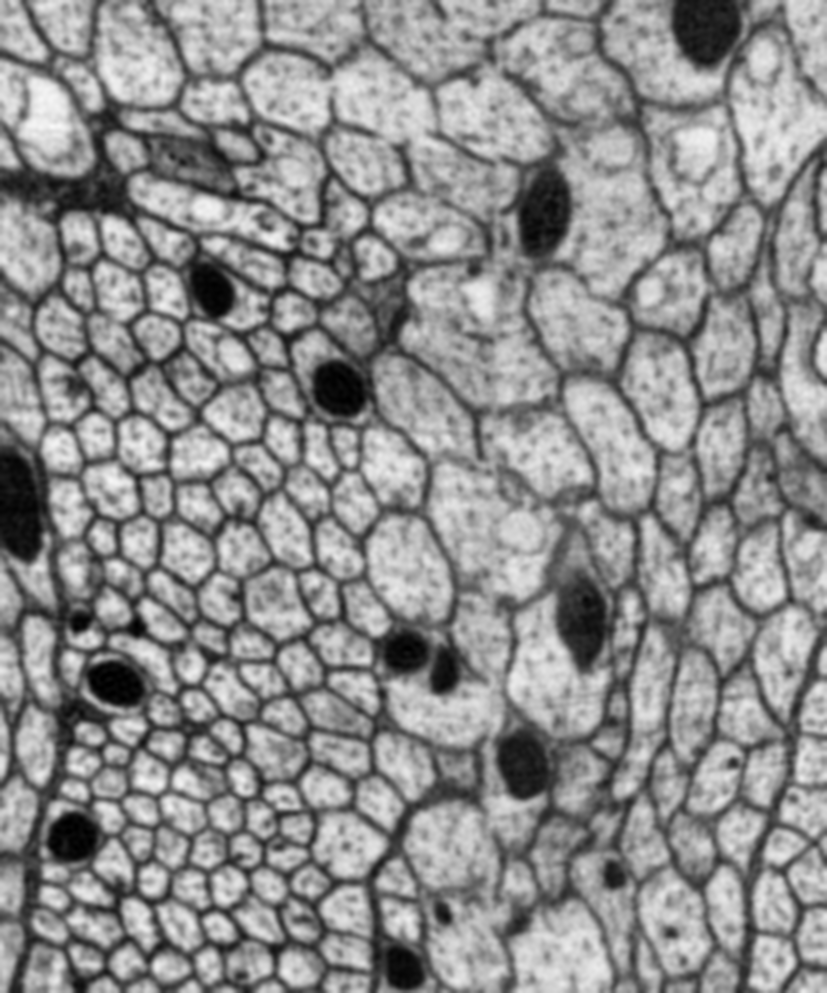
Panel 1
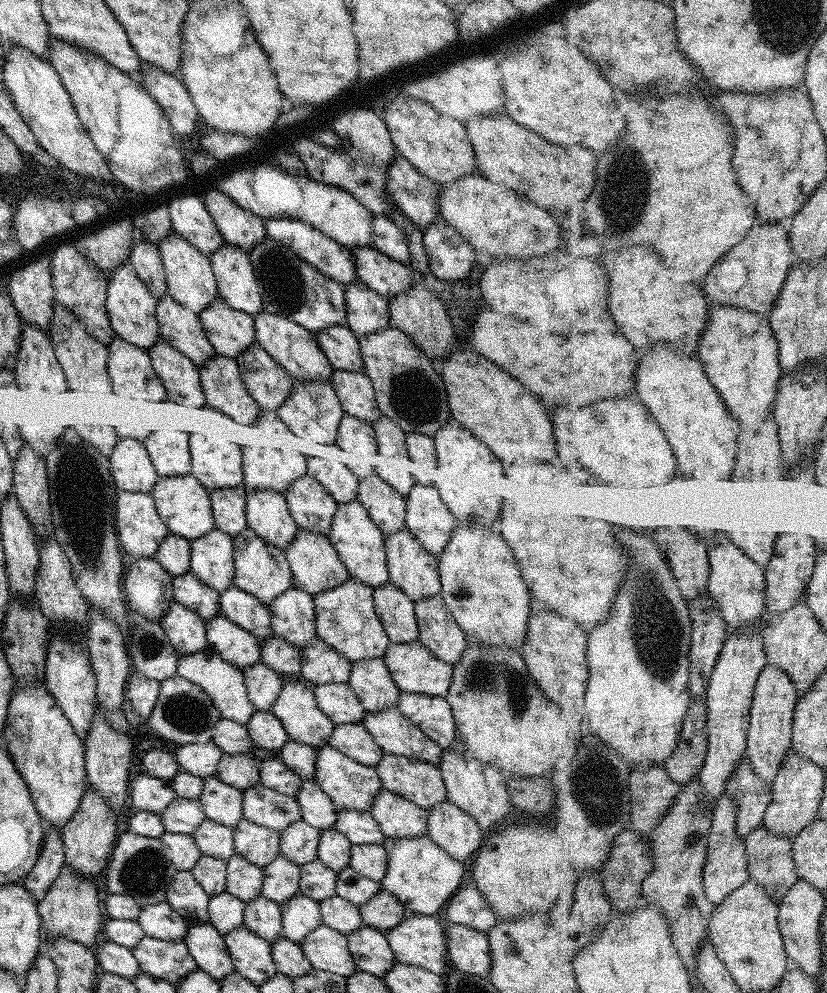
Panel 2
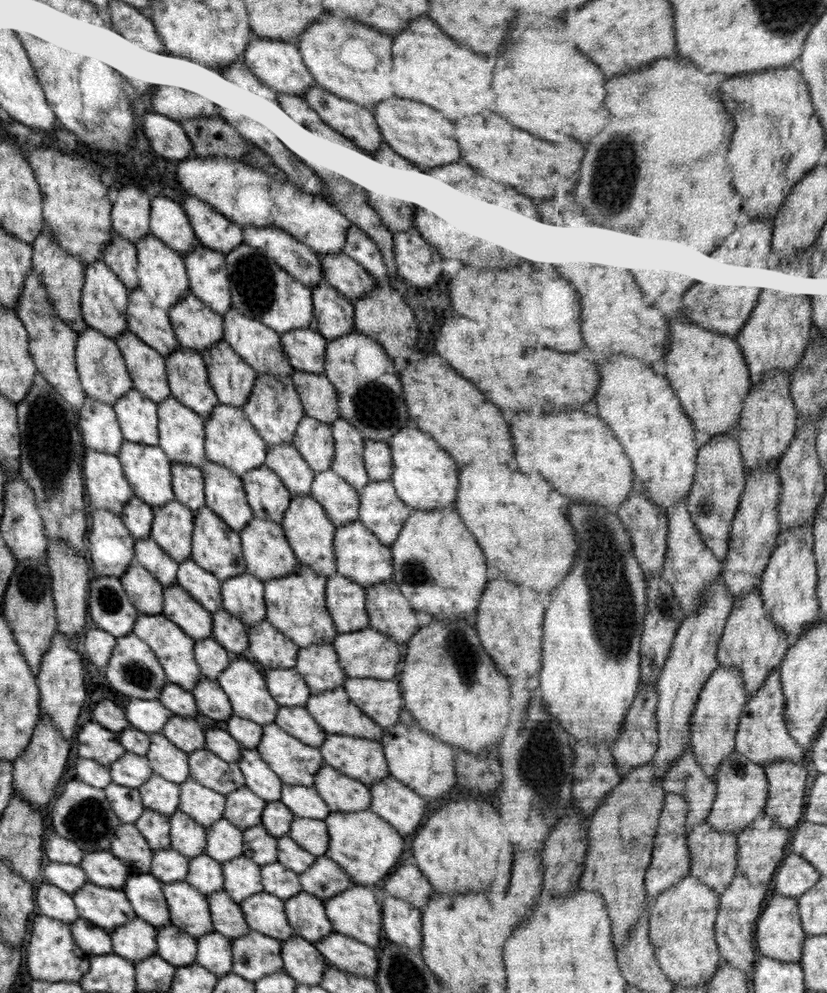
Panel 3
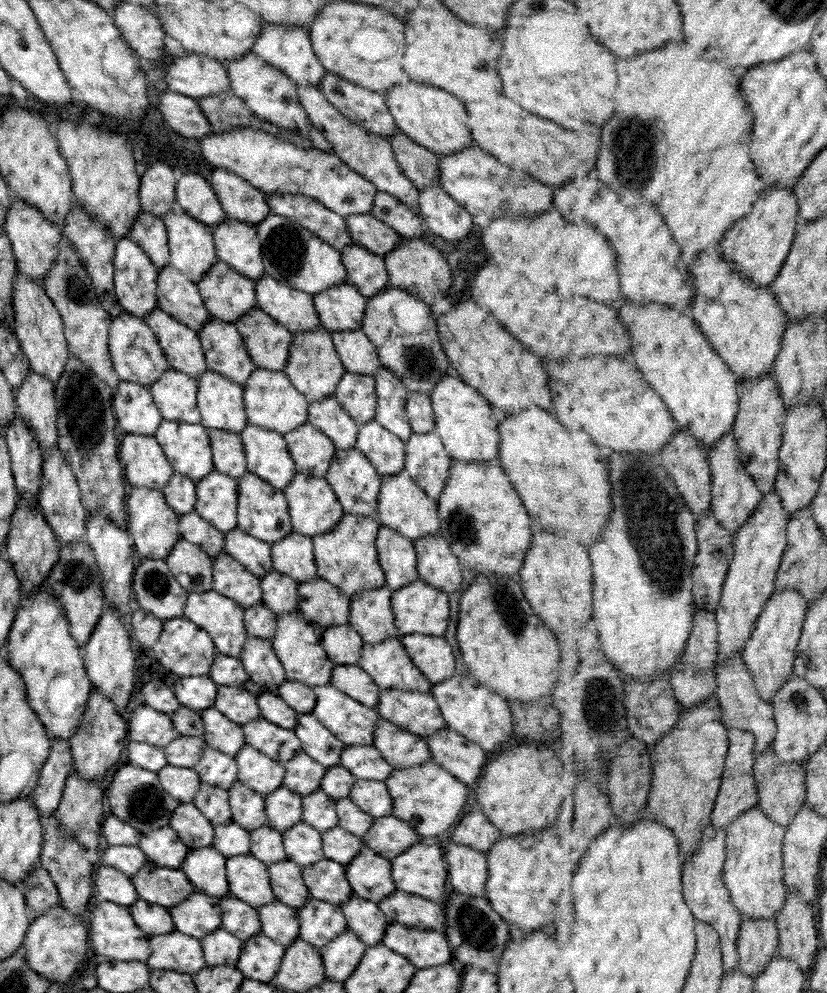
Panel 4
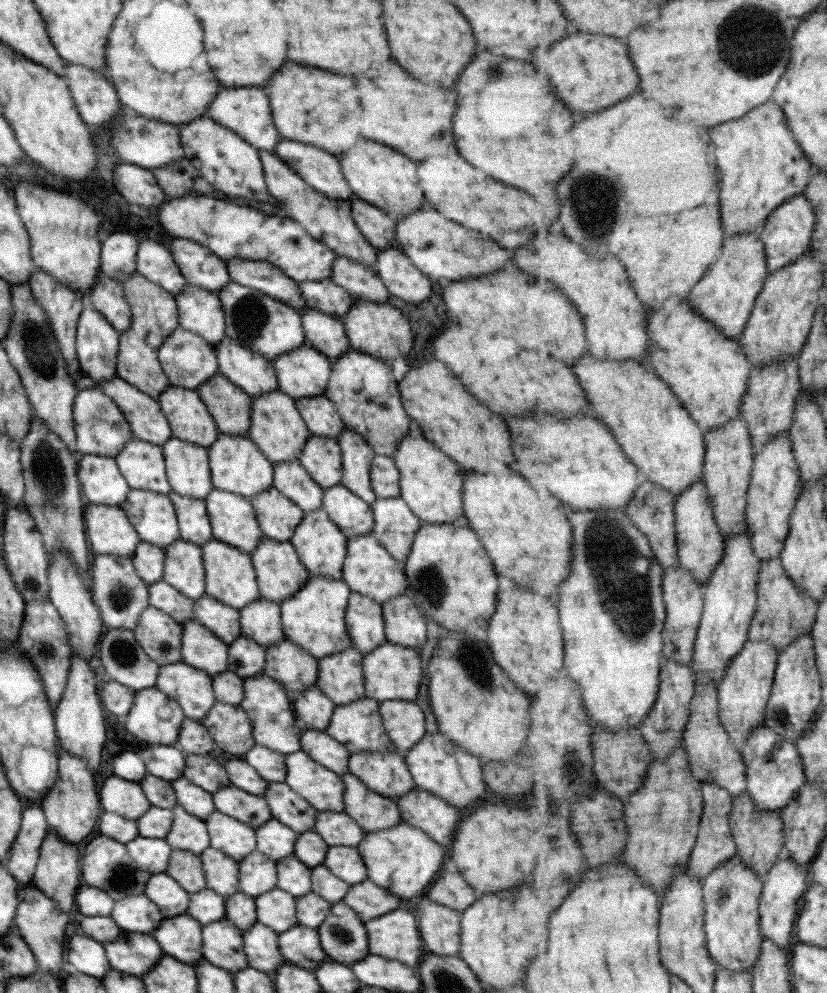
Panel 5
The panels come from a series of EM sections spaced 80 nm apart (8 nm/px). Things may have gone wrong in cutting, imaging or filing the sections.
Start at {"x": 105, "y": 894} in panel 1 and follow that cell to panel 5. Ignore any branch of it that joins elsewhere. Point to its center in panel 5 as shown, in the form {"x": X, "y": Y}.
{"x": 138, "y": 915}

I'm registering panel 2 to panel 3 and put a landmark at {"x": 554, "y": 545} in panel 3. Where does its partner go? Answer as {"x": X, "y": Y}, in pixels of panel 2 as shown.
{"x": 595, "y": 563}

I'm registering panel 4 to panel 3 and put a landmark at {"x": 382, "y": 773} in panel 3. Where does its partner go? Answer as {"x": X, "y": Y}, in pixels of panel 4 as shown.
{"x": 441, "y": 732}

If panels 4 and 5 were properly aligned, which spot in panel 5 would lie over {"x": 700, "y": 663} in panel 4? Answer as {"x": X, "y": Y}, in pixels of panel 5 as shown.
{"x": 672, "y": 726}

